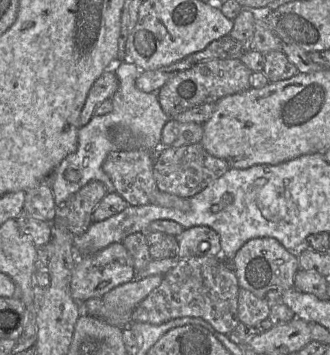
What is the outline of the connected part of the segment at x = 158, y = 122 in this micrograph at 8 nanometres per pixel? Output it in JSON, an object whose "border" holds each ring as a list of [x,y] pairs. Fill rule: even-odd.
{"border":[[[127,56],[124,61],[116,61],[108,68],[114,71],[119,81],[118,89],[111,98],[113,109],[104,115],[94,114],[86,125],[79,128],[77,150],[67,155],[51,174],[50,186],[57,207],[93,180],[102,182],[107,193],[115,192],[110,178],[102,169],[103,162],[111,152],[146,147],[152,150],[155,159],[155,154],[161,148],[162,129],[170,117],[162,110],[155,92],[145,93],[136,87],[135,81],[142,71]],[[68,169],[78,170],[80,179],[76,182],[67,181],[65,173]]]}

